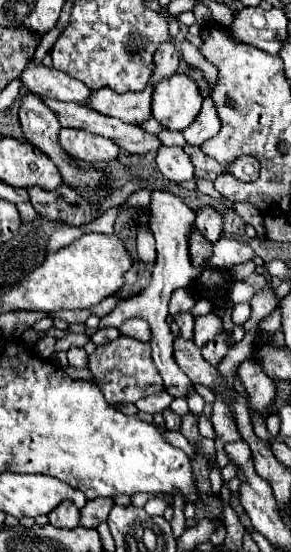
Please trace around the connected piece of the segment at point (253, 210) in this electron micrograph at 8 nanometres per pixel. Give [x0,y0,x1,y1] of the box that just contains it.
[233,202,266,238]

